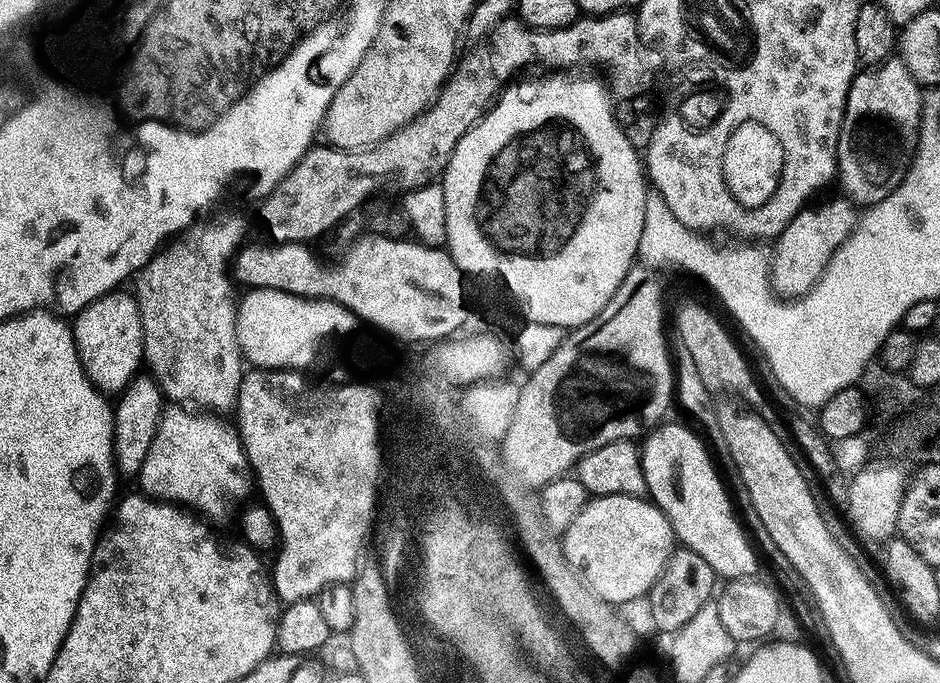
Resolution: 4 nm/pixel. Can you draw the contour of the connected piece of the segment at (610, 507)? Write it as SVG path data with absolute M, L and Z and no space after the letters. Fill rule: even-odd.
M592 496L580 513L570 522L570 526L562 535L564 557L568 564L584 581L585 588L593 592L600 600L609 606L628 604L631 600L647 597L652 583L668 559L671 558L676 536L672 533L666 514L651 499L644 496Z

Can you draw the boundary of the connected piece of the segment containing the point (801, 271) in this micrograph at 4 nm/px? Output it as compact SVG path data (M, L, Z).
M839 199L828 200L817 208L805 206L775 237L776 249L770 252L770 275L772 290L777 296L786 300L805 296L819 282L830 258L834 258L837 250L848 240L856 226L858 212L847 199Z

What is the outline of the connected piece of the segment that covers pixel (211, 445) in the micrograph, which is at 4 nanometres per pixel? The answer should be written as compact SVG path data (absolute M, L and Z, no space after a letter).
M183 406L165 407L158 434L154 434L154 442L150 442L150 454L146 454L146 462L142 462L138 477L139 491L153 500L183 506L204 518L226 515L228 507L238 503L247 494L250 469L239 431L231 423L228 425L222 420L225 419L219 415L201 414Z

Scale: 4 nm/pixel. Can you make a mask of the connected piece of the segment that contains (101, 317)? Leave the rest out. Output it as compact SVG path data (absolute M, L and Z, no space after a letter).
M124 290L107 292L105 296L98 297L83 310L75 313L70 327L78 350L78 358L92 385L105 394L123 392L144 364L142 318L135 295L128 293L127 296Z

